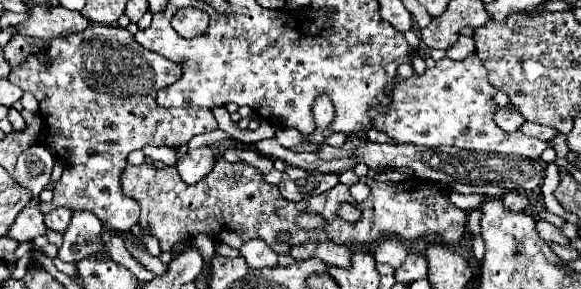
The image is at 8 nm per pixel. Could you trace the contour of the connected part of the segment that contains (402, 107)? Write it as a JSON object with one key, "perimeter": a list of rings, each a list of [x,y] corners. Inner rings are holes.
{"perimeter":[[[475,53],[463,61],[439,59],[435,67],[425,69],[423,75],[411,75],[409,79],[397,75],[385,91],[389,103],[385,109],[371,107],[369,119],[373,129],[383,131],[395,143],[413,143],[423,147],[453,145],[481,153],[521,155],[529,159],[539,159],[547,147],[541,139],[531,139],[521,131],[507,133],[495,125],[493,115],[497,105],[493,97],[497,89],[487,81],[487,71]]]}

